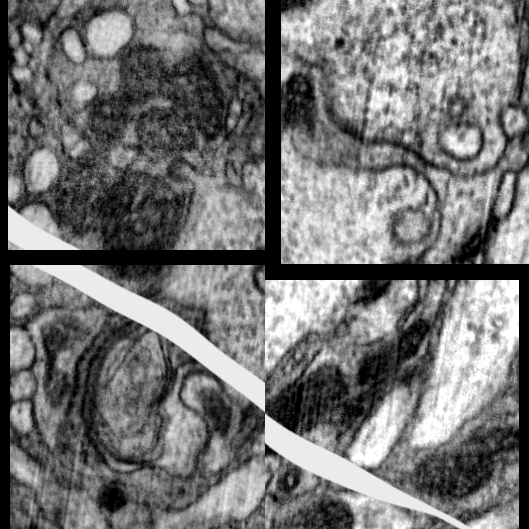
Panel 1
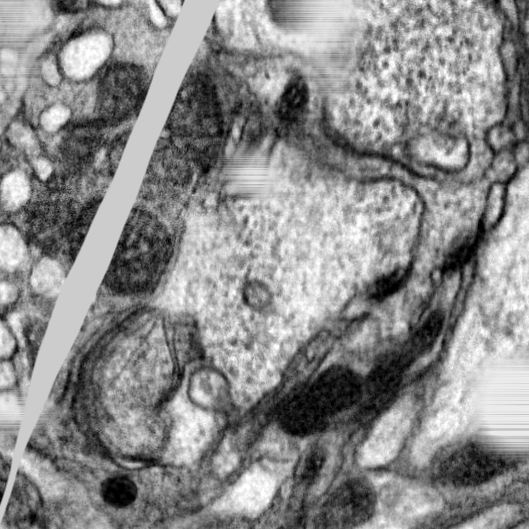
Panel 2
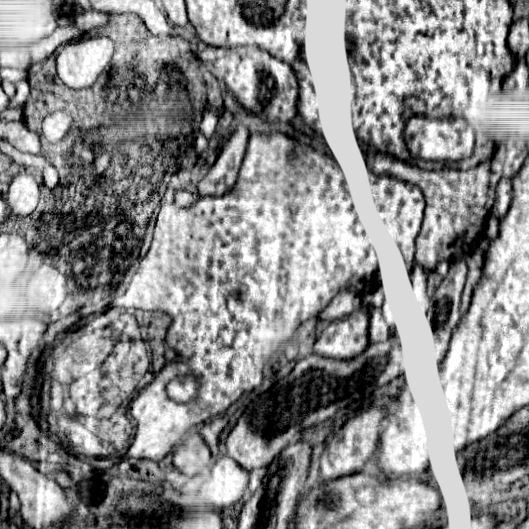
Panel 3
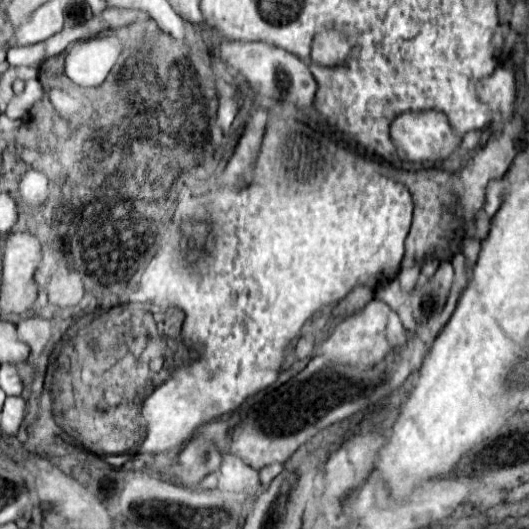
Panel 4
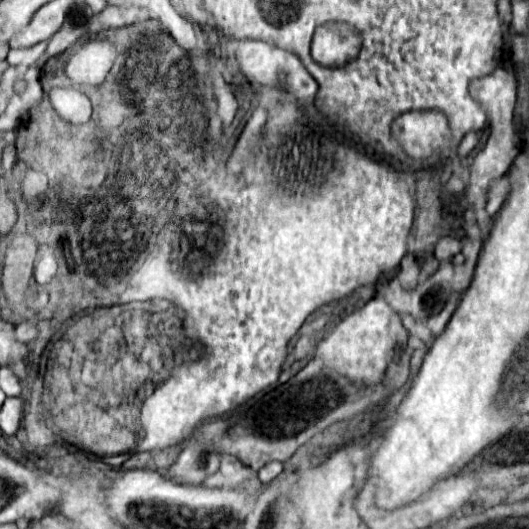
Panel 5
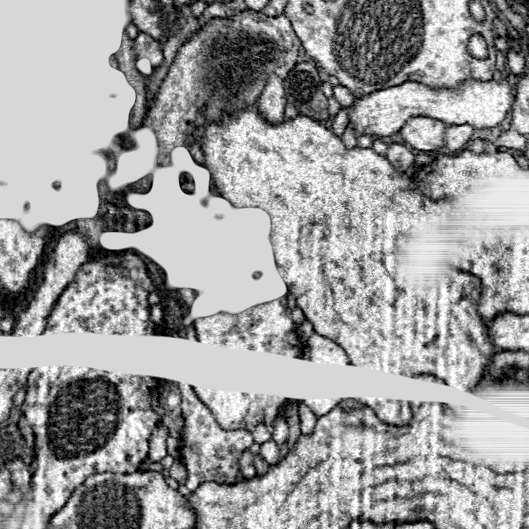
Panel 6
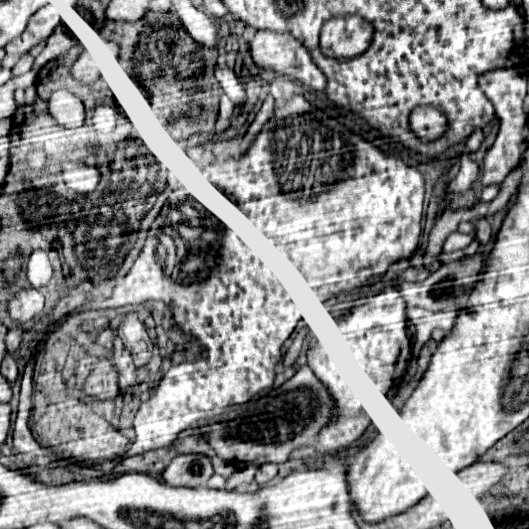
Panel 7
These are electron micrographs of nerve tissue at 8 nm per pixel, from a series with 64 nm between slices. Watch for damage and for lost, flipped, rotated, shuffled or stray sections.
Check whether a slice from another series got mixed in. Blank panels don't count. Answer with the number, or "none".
6

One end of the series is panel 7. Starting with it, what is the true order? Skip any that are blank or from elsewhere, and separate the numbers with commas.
7, 5, 4, 3, 2, 1

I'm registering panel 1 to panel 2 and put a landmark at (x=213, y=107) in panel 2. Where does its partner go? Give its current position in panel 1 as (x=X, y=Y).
(x=211, y=81)

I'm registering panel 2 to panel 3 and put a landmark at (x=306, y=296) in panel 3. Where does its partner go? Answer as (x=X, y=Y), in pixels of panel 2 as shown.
(x=323, y=296)

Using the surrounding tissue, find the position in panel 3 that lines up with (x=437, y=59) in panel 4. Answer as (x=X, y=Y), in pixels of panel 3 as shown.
(x=455, y=55)

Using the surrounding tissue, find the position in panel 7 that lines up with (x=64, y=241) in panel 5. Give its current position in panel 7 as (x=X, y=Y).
(x=58, y=246)

